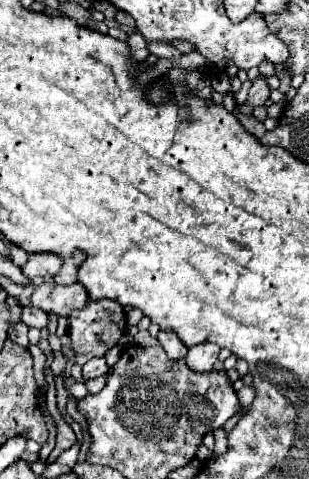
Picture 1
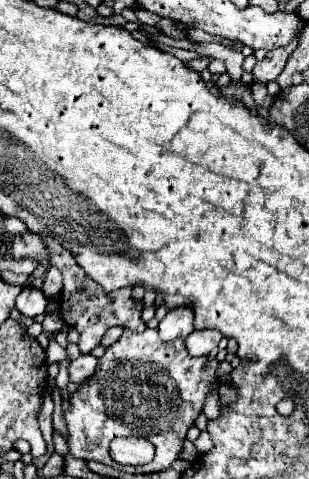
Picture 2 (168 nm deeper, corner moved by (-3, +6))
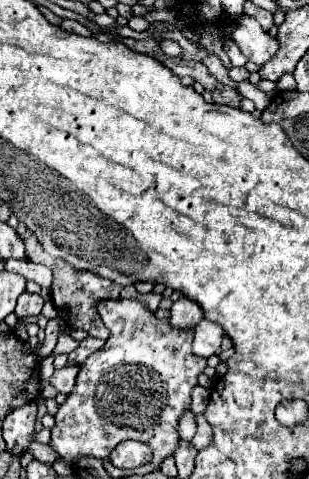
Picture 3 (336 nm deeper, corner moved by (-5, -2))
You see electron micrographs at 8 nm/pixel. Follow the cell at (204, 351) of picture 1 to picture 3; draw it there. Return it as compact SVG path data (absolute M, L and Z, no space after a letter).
M202 320L202 324L196 326L196 336L192 342L194 356L208 358L208 356L216 354L222 346L222 338L224 338L224 332L218 324L214 324L210 320Z

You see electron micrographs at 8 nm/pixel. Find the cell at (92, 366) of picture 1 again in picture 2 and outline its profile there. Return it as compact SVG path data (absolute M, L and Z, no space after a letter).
M80 354L80 358L76 358L68 364L70 382L74 382L74 384L84 382L88 376L92 376L92 372L96 370L96 364L98 364L98 358L94 358L90 354Z

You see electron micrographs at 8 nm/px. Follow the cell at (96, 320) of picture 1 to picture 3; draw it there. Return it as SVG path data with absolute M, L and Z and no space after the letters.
M20 222L20 226L16 228L16 232L24 238L24 244L26 244L26 256L28 256L32 262L40 262L40 264L48 266L48 268L54 272L54 282L52 282L52 302L54 302L54 306L58 308L58 318L64 320L68 326L80 328L80 330L88 332L88 336L108 340L110 332L108 332L108 328L104 326L104 322L98 320L98 310L96 310L96 306L98 306L100 302L108 300L108 298L140 298L140 300L144 300L144 302L148 304L150 312L156 312L156 308L158 308L158 304L160 304L160 300L162 300L160 296L156 296L156 294L146 294L146 296L142 296L142 294L136 294L134 286L120 288L120 286L116 286L116 284L110 284L108 294L98 294L98 288L100 288L100 286L102 286L102 288L106 286L106 282L102 282L100 276L90 274L90 272L76 272L76 270L72 270L64 260L46 254L46 252L42 250L40 242L36 240L36 236L34 236L22 222Z

